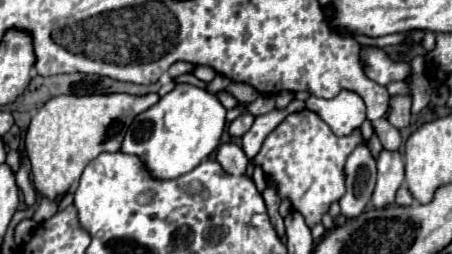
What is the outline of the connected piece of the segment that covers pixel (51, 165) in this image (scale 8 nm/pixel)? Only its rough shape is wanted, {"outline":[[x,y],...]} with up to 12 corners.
{"outline":[[63,94],[25,134],[35,190],[73,192],[157,94]]}

